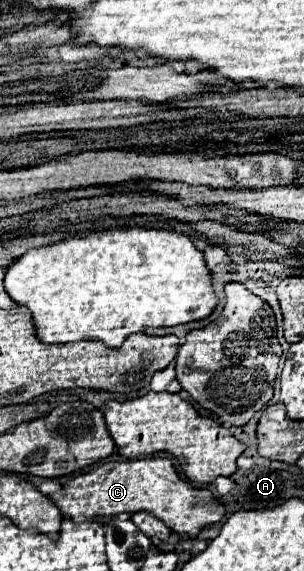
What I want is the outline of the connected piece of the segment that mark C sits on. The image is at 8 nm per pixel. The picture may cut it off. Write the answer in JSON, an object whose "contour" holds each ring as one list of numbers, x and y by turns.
{"contour":[[167,457,105,461,85,473,69,477,61,491,51,495,51,501,55,501,61,513,75,523,83,523,97,515,133,515,137,511,149,511,165,521,169,529,187,537,197,537,201,527,217,523,225,515,221,503,217,503,217,507,213,505,213,493,185,483]]}

